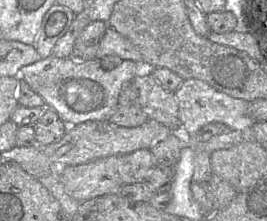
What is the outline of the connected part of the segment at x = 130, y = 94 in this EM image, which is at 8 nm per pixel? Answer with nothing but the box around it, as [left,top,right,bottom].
[108,81,148,127]

